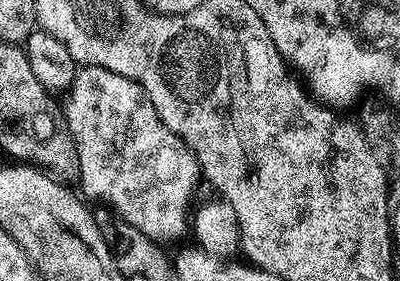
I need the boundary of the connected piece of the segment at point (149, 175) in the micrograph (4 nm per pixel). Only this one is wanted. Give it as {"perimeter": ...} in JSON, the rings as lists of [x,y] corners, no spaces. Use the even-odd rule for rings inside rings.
{"perimeter":[[[87,65],[75,72],[66,95],[64,116],[76,143],[81,192],[87,198],[99,197],[114,208],[117,220],[127,221],[149,237],[188,233],[190,196],[200,181],[198,161],[194,152],[164,127],[145,91],[124,75]]]}

